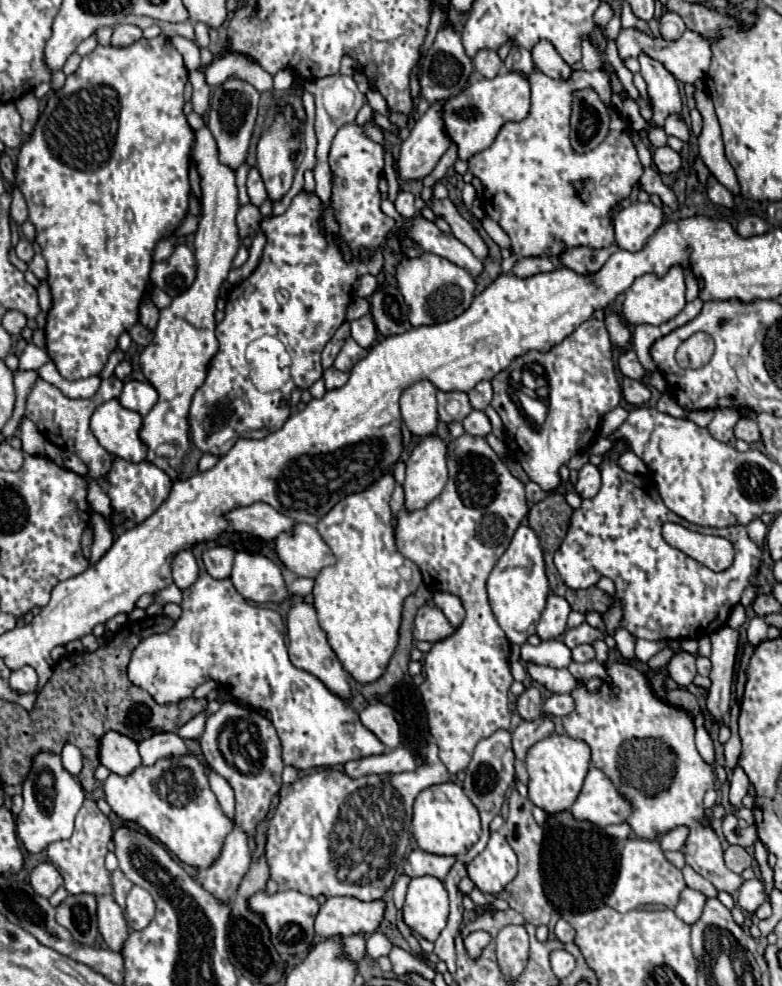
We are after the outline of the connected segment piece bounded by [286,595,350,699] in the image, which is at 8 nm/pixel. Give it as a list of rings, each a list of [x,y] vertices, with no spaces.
[[[286,597],[286,605],[288,605],[288,637],[290,637],[290,661],[294,667],[304,669],[312,675],[316,675],[332,693],[340,695],[342,699],[350,697],[350,685],[346,679],[346,671],[342,667],[342,663],[338,661],[336,653],[332,651],[326,633],[322,631],[322,627],[318,625],[318,617],[316,617],[316,609],[304,601],[304,597]]]

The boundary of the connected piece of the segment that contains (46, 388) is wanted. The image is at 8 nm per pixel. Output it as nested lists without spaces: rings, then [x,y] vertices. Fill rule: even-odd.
[[[112,375],[110,379],[102,379],[102,385],[100,385],[100,389],[96,391],[94,397],[90,397],[90,399],[70,399],[58,387],[54,387],[52,383],[44,381],[42,377],[38,377],[34,387],[28,393],[24,417],[34,421],[38,431],[42,431],[42,435],[46,439],[50,439],[54,445],[58,445],[60,449],[68,449],[68,451],[76,453],[76,457],[80,457],[88,465],[88,469],[90,469],[88,477],[102,479],[108,473],[110,465],[112,465],[112,457],[110,457],[110,453],[104,447],[98,445],[96,437],[92,435],[90,417],[92,417],[92,411],[98,405],[102,405],[104,401],[110,401],[114,397],[120,397],[122,387],[124,387],[122,381]]]

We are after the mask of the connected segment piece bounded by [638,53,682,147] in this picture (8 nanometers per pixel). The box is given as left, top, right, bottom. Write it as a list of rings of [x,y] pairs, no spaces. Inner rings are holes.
[[[642,53],[638,57],[640,61],[640,73],[648,85],[648,95],[652,99],[652,121],[654,125],[650,127],[648,139],[654,147],[664,147],[666,145],[666,133],[662,129],[664,119],[670,113],[680,113],[682,109],[682,99],[680,99],[680,91],[676,85],[676,77],[656,59],[648,57],[646,53]]]

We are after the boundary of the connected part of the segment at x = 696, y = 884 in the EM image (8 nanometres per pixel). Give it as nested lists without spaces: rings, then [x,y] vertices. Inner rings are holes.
[[[684,867],[682,869],[682,873],[684,873],[684,879],[686,879],[686,885],[690,887],[690,889],[696,889],[696,891],[700,891],[700,893],[704,893],[706,897],[716,897],[716,889],[714,889],[714,885],[708,881],[708,879],[704,879],[702,875],[698,875],[692,867]]]

